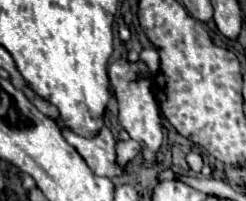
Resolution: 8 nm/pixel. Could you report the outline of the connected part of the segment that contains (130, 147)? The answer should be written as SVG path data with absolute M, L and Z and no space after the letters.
M126 140L126 142L116 144L116 164L120 166L136 158L138 154L140 154L140 144L136 144L136 140Z

